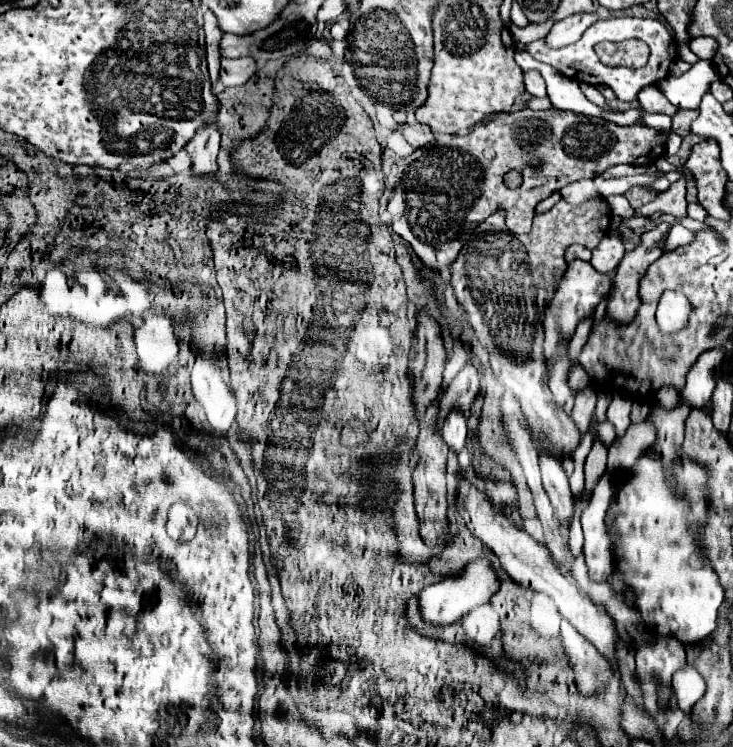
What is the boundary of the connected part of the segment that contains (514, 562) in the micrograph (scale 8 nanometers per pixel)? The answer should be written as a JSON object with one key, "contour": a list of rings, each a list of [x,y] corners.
{"contour":[[[460,480],[460,496],[458,496],[458,512],[464,518],[468,530],[482,540],[502,562],[502,568],[510,574],[510,578],[532,592],[544,592],[548,594],[560,614],[592,644],[596,646],[596,650],[612,664],[612,668],[618,670],[618,662],[616,662],[616,632],[614,632],[614,622],[608,614],[604,614],[602,610],[598,610],[592,600],[588,596],[582,596],[578,592],[578,588],[574,584],[570,584],[558,570],[558,566],[554,564],[550,552],[546,546],[542,546],[538,540],[534,540],[522,526],[514,524],[510,516],[506,516],[504,512],[498,512],[494,508],[494,504],[482,494],[478,492],[468,480]]]}

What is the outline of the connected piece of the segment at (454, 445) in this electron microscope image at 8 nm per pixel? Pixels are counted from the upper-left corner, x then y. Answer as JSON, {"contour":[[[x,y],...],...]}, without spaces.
{"contour":[[[454,406],[448,412],[448,416],[446,416],[440,432],[442,432],[444,442],[450,446],[450,450],[458,452],[458,450],[464,448],[468,430],[466,430],[466,418],[464,418],[464,414],[462,414],[462,410],[458,406]]]}

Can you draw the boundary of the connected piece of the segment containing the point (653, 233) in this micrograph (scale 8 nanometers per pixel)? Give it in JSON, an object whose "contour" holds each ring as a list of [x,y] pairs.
{"contour":[[[663,222],[641,236],[640,246],[636,246],[632,252],[626,252],[614,274],[614,288],[608,302],[610,318],[618,322],[630,322],[636,316],[640,306],[638,280],[644,276],[646,268],[664,254],[665,244],[661,240],[669,231],[669,225]]]}

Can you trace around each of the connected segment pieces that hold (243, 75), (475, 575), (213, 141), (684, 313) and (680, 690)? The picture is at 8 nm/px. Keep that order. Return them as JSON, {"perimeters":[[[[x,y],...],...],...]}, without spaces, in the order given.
{"perimeters":[[[[222,58],[220,68],[220,86],[240,86],[246,84],[256,72],[254,58]]],[[[486,558],[470,560],[458,576],[444,578],[434,584],[426,584],[420,592],[420,604],[422,604],[422,618],[432,624],[454,624],[468,612],[472,612],[476,606],[482,606],[490,602],[490,598],[500,590],[500,578],[496,570],[492,568],[492,562]]],[[[216,118],[186,144],[186,150],[192,154],[192,172],[194,176],[202,174],[214,174],[218,170],[216,166],[216,154],[220,148],[220,132],[216,126]]],[[[664,292],[656,310],[658,326],[664,334],[680,332],[686,326],[686,320],[692,312],[692,306],[686,296],[680,292]]],[[[686,664],[678,672],[674,672],[674,676],[672,676],[672,690],[676,694],[678,708],[682,712],[686,712],[686,710],[692,710],[694,704],[704,696],[706,682],[698,674],[696,668],[692,668],[692,666]]]]}

